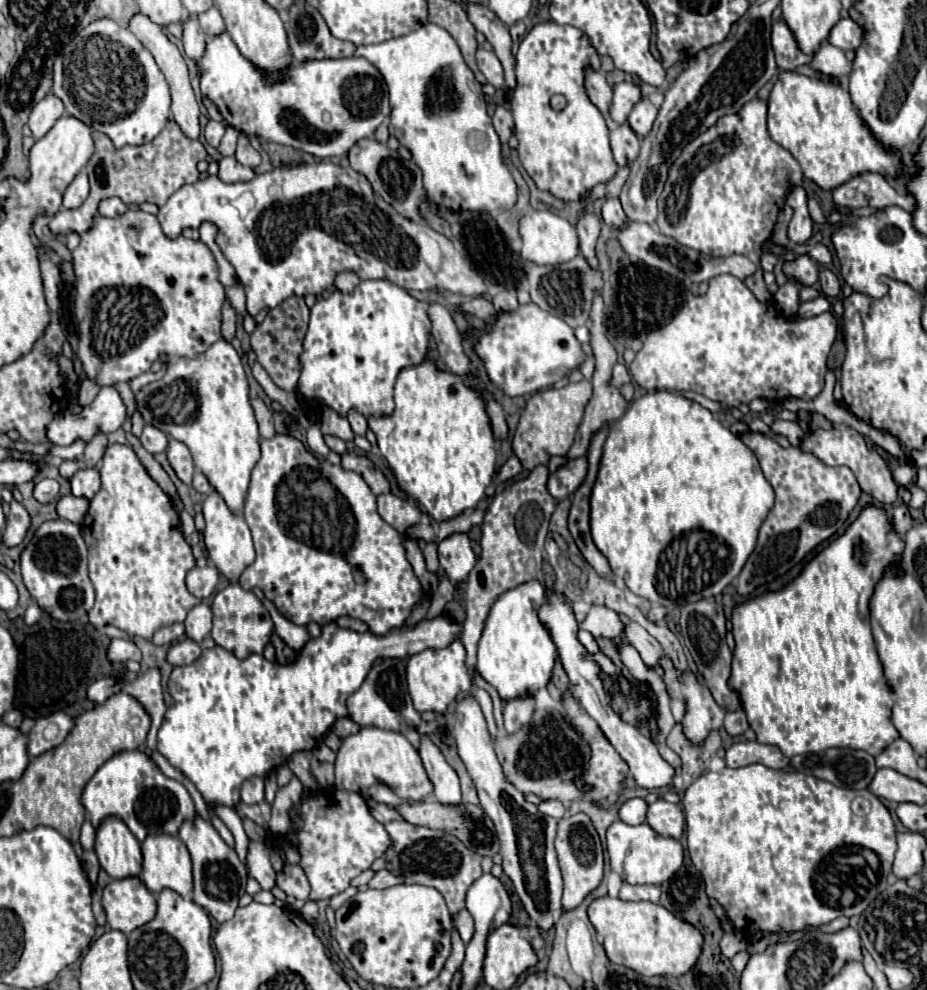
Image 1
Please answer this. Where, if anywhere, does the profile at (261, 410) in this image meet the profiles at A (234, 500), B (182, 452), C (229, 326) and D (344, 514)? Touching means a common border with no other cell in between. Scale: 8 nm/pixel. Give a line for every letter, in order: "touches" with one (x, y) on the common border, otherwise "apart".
A: touches (255, 418)
B: apart
C: apart
D: touches (268, 438)

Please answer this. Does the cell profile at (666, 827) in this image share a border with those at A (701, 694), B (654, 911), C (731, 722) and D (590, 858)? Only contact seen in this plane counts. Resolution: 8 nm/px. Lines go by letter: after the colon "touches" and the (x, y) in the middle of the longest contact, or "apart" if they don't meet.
A: apart
B: apart
C: apart
D: apart

